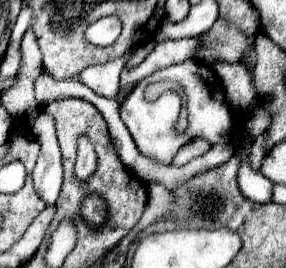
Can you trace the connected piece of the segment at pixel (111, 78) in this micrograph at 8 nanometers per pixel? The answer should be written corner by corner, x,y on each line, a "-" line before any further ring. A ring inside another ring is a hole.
134,48
130,52
126,52
126,56
116,58
104,66
92,66
86,68
84,72
80,72
82,80
86,80
86,86
92,88
94,92
102,94
102,96
116,96
118,94
118,76
120,70
124,68
126,60
132,56

